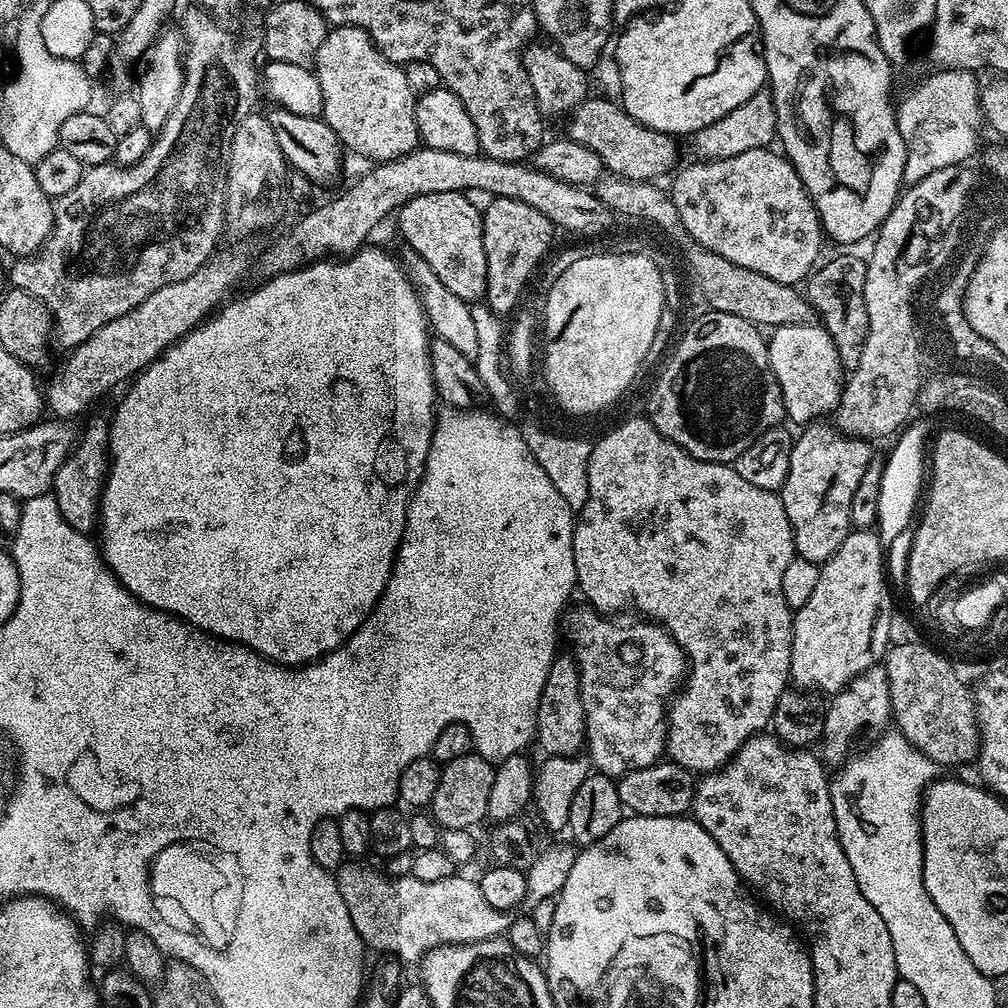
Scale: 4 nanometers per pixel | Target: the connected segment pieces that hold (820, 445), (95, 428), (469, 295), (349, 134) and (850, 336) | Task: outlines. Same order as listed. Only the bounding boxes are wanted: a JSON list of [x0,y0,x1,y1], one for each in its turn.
[[778,422,874,565],[50,416,110,534],[399,192,486,301],[314,27,420,162],[806,255,868,370]]

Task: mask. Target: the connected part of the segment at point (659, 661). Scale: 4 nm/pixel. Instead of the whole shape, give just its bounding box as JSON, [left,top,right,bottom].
[567,610,686,778]

